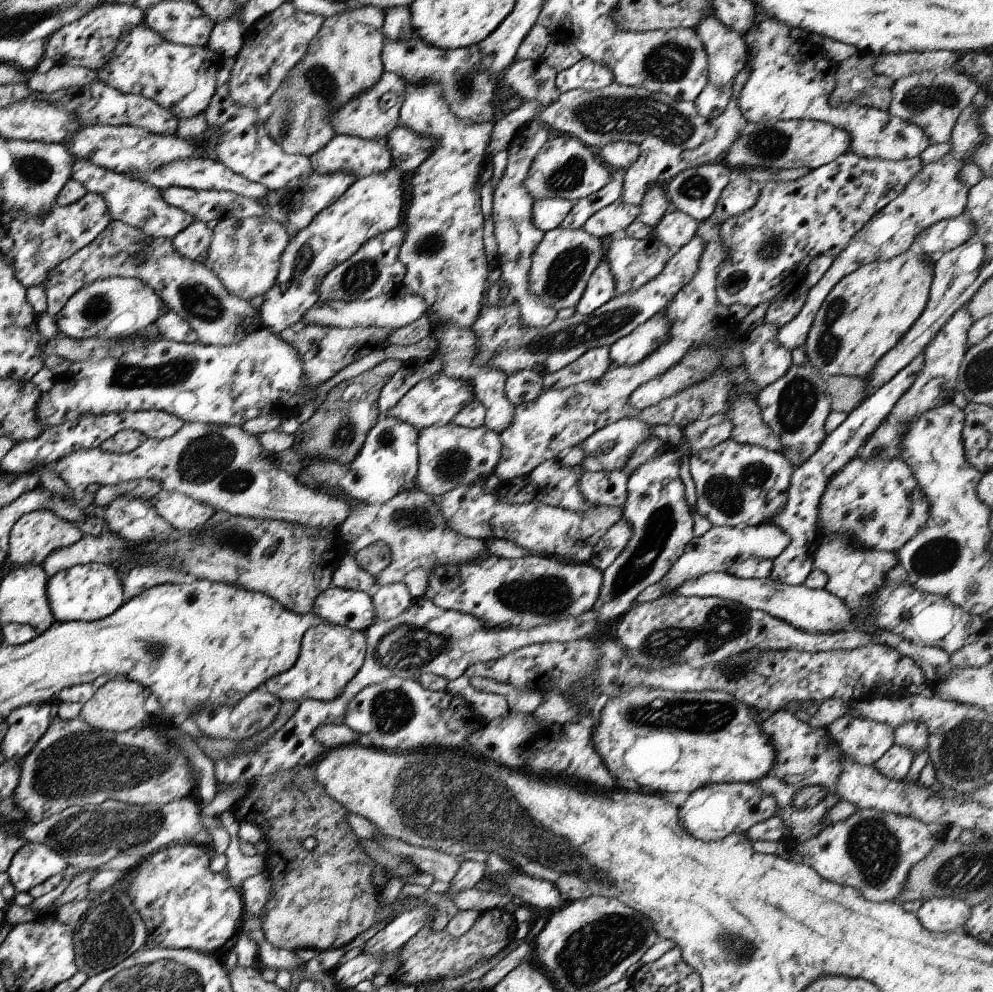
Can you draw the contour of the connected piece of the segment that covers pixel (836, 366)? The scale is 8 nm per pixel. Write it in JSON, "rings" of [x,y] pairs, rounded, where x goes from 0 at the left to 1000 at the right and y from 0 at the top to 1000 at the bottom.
{"rings":[[[921,245],[915,251],[908,253],[905,257],[900,260],[891,263],[880,263],[864,270],[860,274],[851,278],[838,289],[838,292],[834,295],[834,298],[829,302],[828,308],[825,310],[825,315],[821,319],[820,325],[818,326],[816,335],[812,340],[810,347],[811,356],[813,357],[814,363],[818,369],[824,369],[828,375],[832,375],[834,379],[840,378],[854,378],[859,380],[872,380],[873,377],[878,373],[878,370],[896,353],[909,339],[914,335],[914,332],[924,323],[924,320],[931,315],[932,308],[936,301],[936,294],[940,283],[940,268],[934,261],[934,256],[926,252],[926,249]]]}

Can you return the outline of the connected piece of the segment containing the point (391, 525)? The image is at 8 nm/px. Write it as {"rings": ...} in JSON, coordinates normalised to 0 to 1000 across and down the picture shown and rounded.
{"rings":[[[421,491],[405,495],[382,509],[355,509],[353,519],[340,535],[351,553],[366,552],[381,544],[387,544],[394,552],[395,566],[378,580],[378,588],[370,595],[373,601],[378,600],[384,591],[405,586],[417,604],[426,602],[432,577],[439,568],[466,568],[492,557],[483,543],[468,541],[450,531],[438,499],[429,498]]]}

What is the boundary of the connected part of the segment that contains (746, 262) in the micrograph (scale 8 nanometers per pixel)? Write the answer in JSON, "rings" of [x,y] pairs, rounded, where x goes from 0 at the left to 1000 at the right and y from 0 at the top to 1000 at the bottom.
{"rings":[[[852,152],[848,157],[842,159],[841,162],[828,166],[819,172],[816,172],[811,177],[808,177],[802,181],[797,182],[773,182],[767,186],[764,199],[757,207],[755,212],[750,212],[747,216],[740,219],[732,220],[727,226],[725,226],[724,237],[726,244],[732,253],[732,259],[729,264],[726,264],[724,273],[722,274],[722,301],[724,305],[732,311],[737,306],[746,306],[748,308],[755,308],[755,310],[762,309],[769,305],[776,303],[784,294],[790,292],[790,288],[804,288],[804,284],[808,284],[813,278],[813,268],[825,258],[836,257],[843,259],[858,242],[858,239],[883,215],[890,210],[894,205],[897,205],[902,198],[908,196],[909,192],[913,189],[913,185],[917,182],[918,178],[921,178],[925,171],[930,168],[930,163],[926,158],[920,158],[917,160],[910,160],[907,162],[893,162],[890,160],[873,160],[863,155]]]}

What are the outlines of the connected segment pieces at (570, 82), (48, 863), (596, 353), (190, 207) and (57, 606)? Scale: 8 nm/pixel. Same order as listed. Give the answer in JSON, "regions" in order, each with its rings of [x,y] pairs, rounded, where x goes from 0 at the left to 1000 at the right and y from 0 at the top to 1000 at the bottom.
{"regions":[[[[586,57],[579,66],[561,75],[559,86],[564,94],[576,90],[599,92],[618,83],[617,73],[609,65]]],[[[26,850],[12,865],[7,882],[16,900],[29,899],[51,883],[63,880],[67,869],[44,851]]],[[[600,350],[591,353],[584,361],[567,372],[547,379],[548,393],[570,391],[588,384],[606,381],[614,368],[618,367],[613,358],[613,350]]],[[[185,189],[162,191],[162,199],[173,208],[185,211],[197,223],[256,219],[268,217],[259,202],[242,199],[237,194],[197,192]]],[[[106,568],[74,571],[48,582],[46,597],[50,615],[56,627],[98,626],[117,617],[125,607],[124,591],[119,575]]]]}

